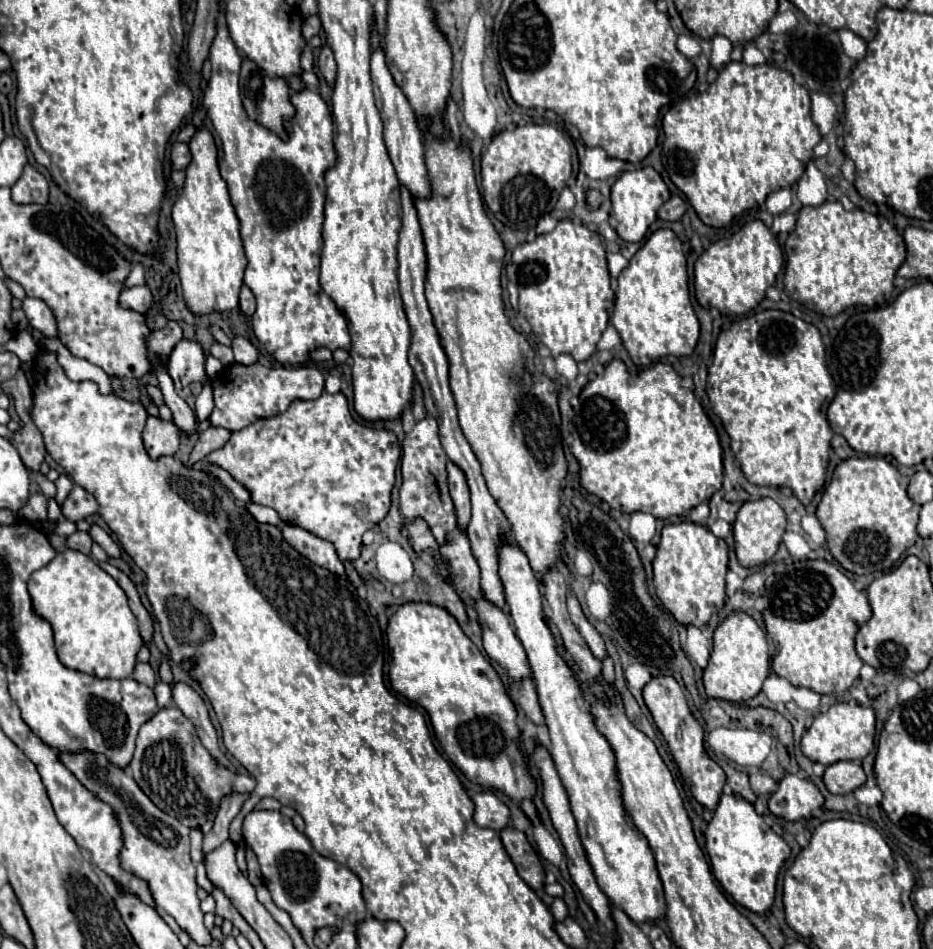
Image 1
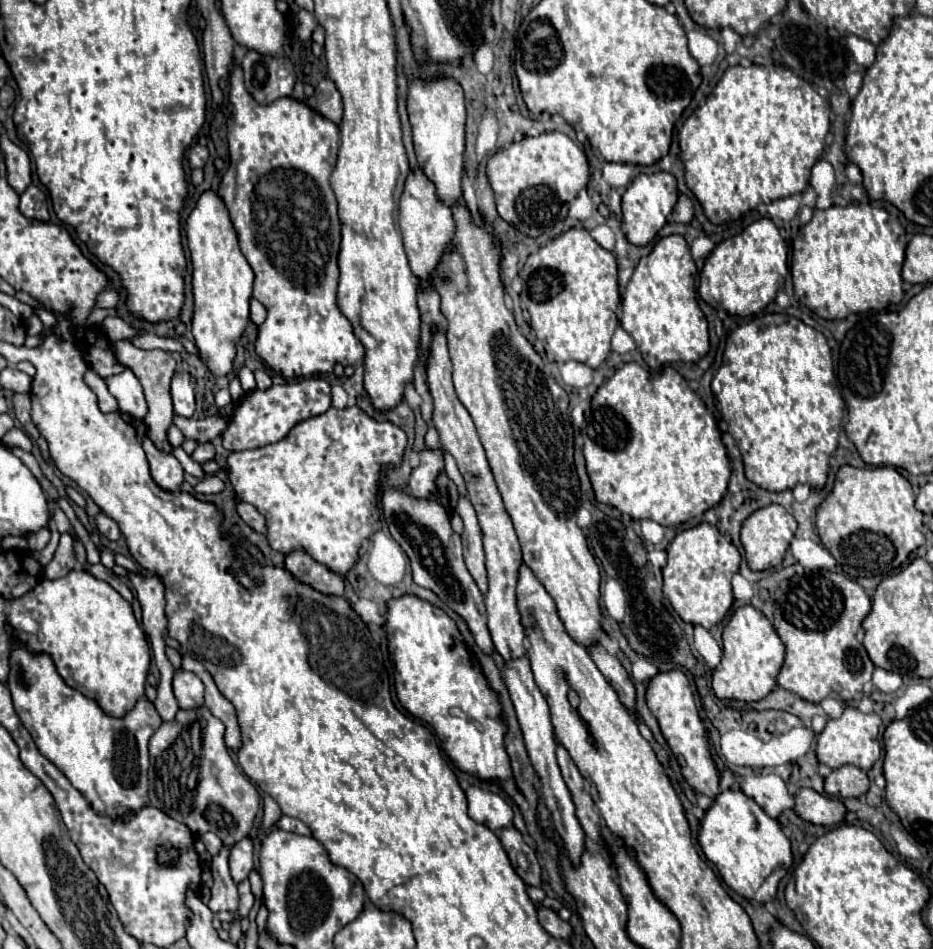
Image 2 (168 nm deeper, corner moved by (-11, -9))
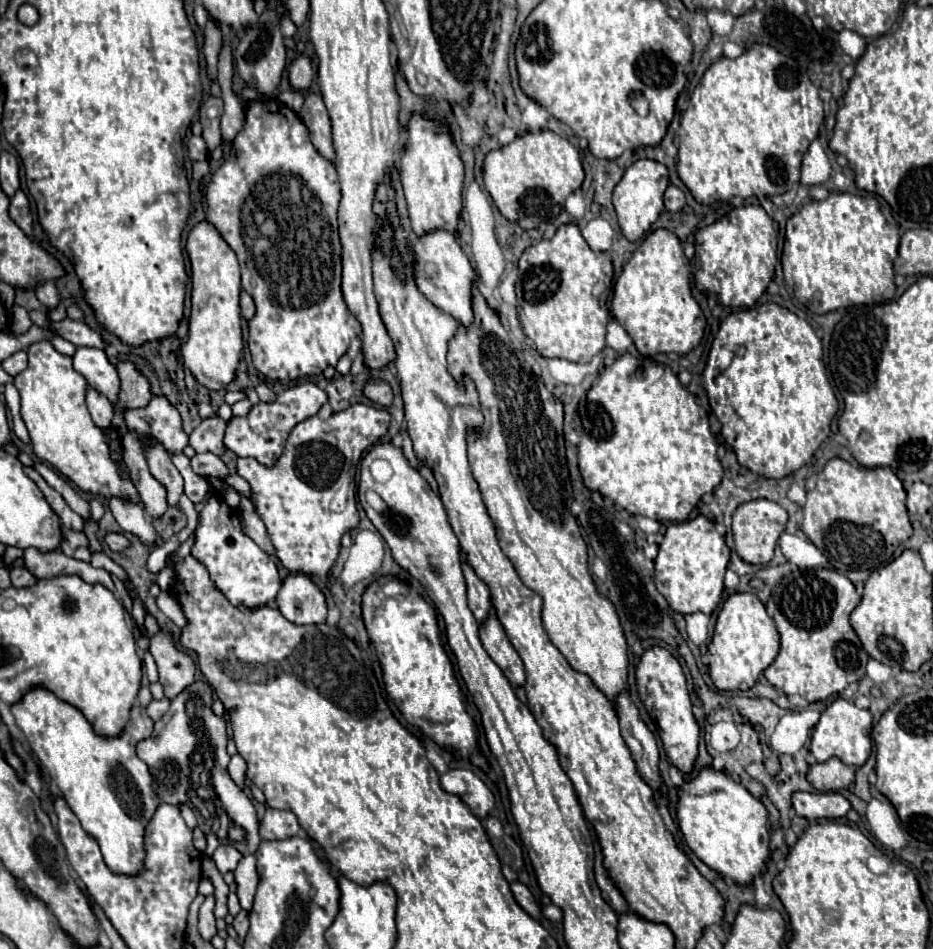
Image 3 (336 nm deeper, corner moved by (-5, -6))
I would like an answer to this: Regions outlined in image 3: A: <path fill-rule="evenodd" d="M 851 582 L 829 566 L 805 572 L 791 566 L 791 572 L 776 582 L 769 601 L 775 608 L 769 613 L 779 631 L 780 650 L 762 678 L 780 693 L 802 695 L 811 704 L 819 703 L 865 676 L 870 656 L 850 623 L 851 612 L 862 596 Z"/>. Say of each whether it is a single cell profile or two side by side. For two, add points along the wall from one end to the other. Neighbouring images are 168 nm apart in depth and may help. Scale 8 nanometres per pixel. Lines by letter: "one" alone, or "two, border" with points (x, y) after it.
A: one

